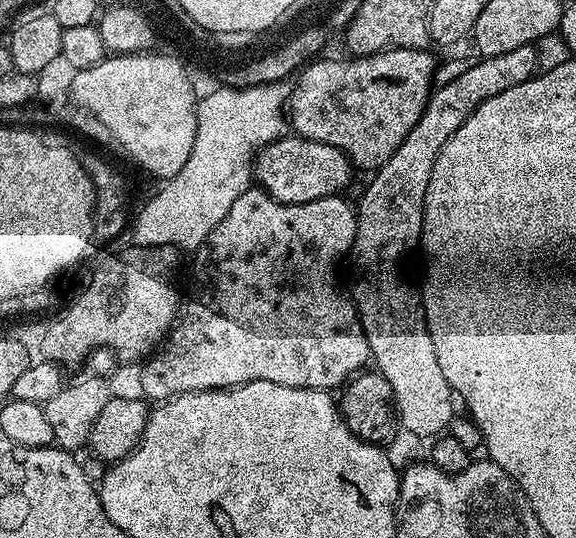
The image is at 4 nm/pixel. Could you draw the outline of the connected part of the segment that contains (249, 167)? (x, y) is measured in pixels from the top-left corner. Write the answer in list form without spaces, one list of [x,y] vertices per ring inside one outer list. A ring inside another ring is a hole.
[[[288,81],[272,82],[271,84],[248,84],[249,86],[241,86],[236,90],[236,85],[222,85],[219,90],[213,90],[209,95],[202,97],[197,103],[197,127],[195,128],[195,144],[191,148],[191,156],[187,156],[187,164],[183,164],[183,168],[175,176],[164,179],[161,191],[142,208],[137,214],[137,223],[132,223],[131,234],[133,230],[132,241],[138,246],[175,246],[185,252],[196,251],[197,247],[204,243],[209,233],[219,224],[219,220],[223,220],[227,216],[227,212],[231,208],[231,204],[235,204],[235,200],[239,200],[239,196],[243,196],[243,192],[250,189],[251,183],[255,178],[255,159],[261,153],[264,146],[270,146],[276,138],[282,137],[287,130],[287,103],[289,100],[289,91],[291,89]]]

